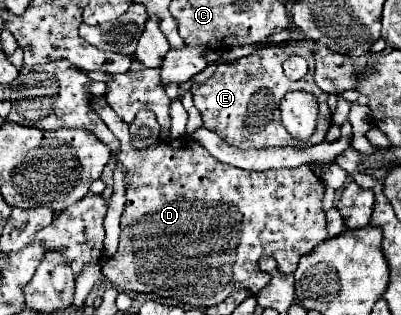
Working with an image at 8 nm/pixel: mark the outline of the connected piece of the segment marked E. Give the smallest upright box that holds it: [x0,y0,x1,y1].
[193,50,331,150]

